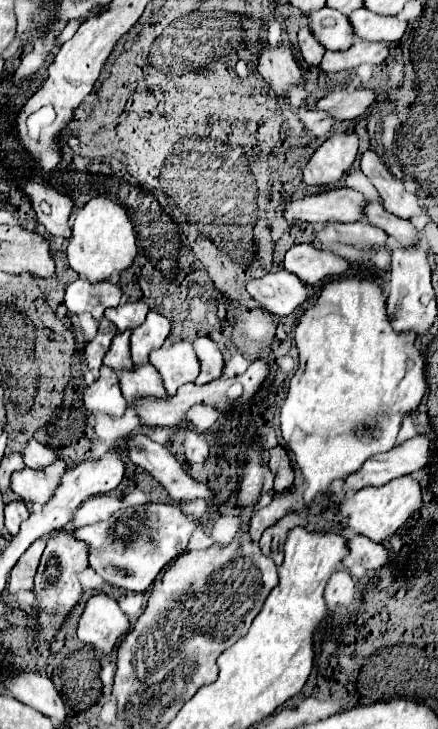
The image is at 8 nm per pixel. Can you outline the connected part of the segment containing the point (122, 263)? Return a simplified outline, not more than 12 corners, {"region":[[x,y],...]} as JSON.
{"region":[[94,196],[74,216],[66,258],[90,282],[136,258],[124,208]]}

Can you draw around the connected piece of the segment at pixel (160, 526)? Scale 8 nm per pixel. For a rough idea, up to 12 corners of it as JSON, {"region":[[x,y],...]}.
{"region":[[178,506],[118,510],[76,528],[88,566],[144,592],[198,524]]}

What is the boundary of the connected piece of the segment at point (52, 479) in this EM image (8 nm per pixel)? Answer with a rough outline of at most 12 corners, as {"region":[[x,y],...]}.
{"region":[[66,464],[12,474],[10,488],[24,502],[54,496]]}

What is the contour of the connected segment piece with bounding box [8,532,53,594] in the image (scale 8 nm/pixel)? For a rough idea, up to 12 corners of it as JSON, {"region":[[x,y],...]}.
{"region":[[44,534],[20,556],[10,572],[8,588],[32,590],[34,574],[46,542]]}

